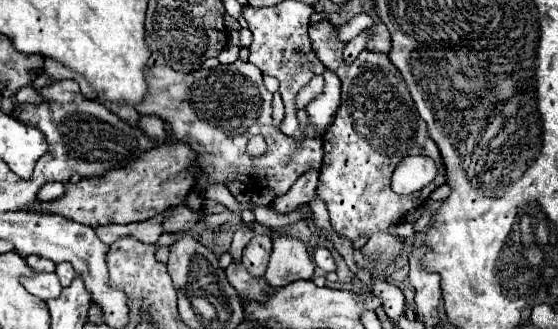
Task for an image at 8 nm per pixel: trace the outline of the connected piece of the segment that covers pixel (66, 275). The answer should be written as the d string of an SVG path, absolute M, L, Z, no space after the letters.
M59 262L59 264L57 264L57 270L55 270L55 274L59 276L59 282L61 282L61 286L65 286L65 284L71 284L71 280L75 278L75 270L73 270L73 266L71 266L69 262Z

